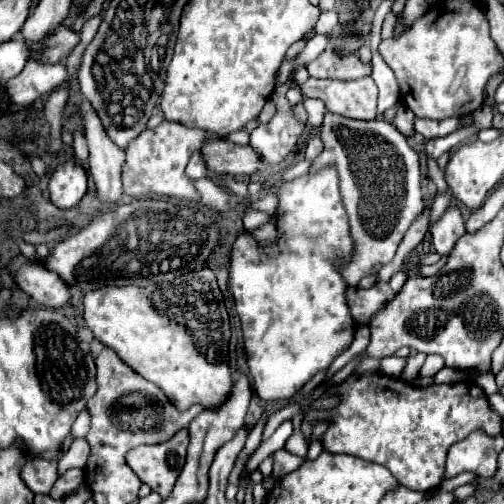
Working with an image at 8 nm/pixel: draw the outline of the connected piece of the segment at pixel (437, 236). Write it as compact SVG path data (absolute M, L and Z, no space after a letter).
M448 206L442 214L440 220L436 220L430 226L430 236L432 236L432 246L440 256L450 254L454 242L466 232L464 228L464 218L458 206Z

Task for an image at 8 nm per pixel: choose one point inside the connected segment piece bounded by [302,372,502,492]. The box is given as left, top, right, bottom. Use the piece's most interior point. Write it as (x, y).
(408, 429)

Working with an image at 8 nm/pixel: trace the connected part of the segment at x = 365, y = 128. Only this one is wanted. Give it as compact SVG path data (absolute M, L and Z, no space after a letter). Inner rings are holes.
M328 112L320 130L324 152L312 162L308 174L328 166L338 170L340 196L348 212L352 244L356 246L352 260L340 266L340 274L346 282L360 282L364 276L372 276L384 264L392 262L406 230L424 210L418 152L384 120L362 122Z

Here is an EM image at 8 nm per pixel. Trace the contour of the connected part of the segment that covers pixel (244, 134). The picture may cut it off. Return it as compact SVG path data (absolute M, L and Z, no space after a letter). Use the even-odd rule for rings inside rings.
M250 120L244 128L240 128L240 130L232 132L232 134L228 136L228 140L234 142L234 144L238 144L238 146L246 146L246 144L248 144L248 140L250 140L252 130L254 130L256 126L260 126L260 122L258 122L258 120Z

